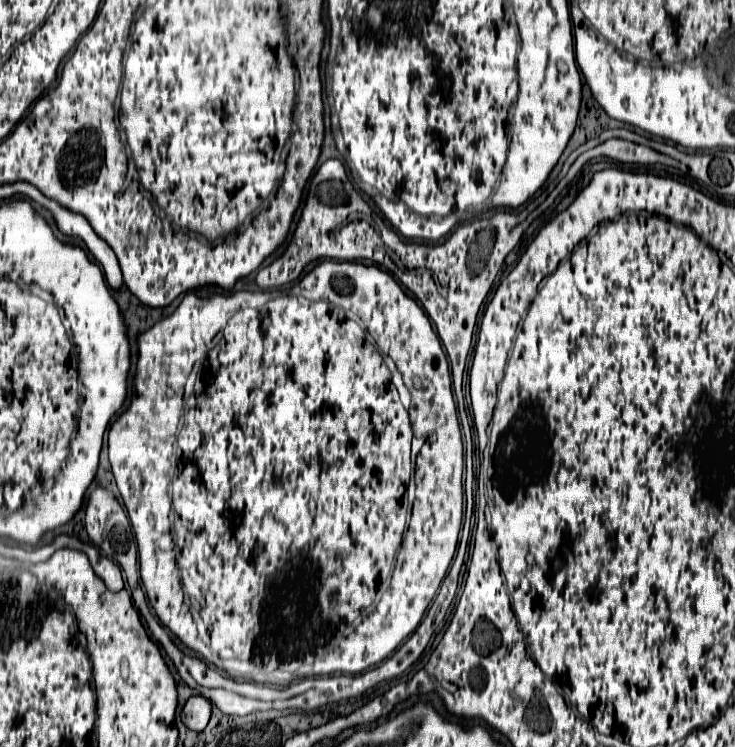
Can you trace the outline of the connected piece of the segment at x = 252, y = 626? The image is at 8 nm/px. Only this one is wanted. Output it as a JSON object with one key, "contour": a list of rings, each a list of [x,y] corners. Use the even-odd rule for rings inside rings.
{"contour":[[[324,259],[324,260],[321,260],[321,261],[319,261],[319,263],[316,263],[316,266],[315,266],[315,267],[314,267],[314,268],[313,268],[313,269],[312,269],[312,271],[310,271],[310,272],[306,272],[306,273],[305,273],[305,274],[304,274],[304,275],[303,275],[303,276],[302,276],[302,277],[301,277],[301,279],[299,279],[299,281],[296,281],[296,283],[294,283],[294,284],[293,284],[293,286],[292,286],[292,287],[291,287],[291,288],[290,288],[290,289],[289,289],[289,291],[278,291],[278,293],[280,293],[280,297],[274,297],[274,299],[272,299],[272,295],[274,295],[274,293],[272,293],[272,291],[258,291],[258,293],[256,293],[256,291],[246,291],[246,290],[241,290],[241,291],[234,291],[234,293],[230,293],[230,295],[226,295],[226,297],[224,297],[224,295],[220,295],[220,293],[214,293],[214,295],[210,295],[210,297],[200,297],[200,295],[198,295],[198,293],[194,293],[194,291],[190,291],[190,293],[186,293],[186,295],[184,295],[184,299],[182,299],[182,303],[180,303],[180,305],[178,305],[178,309],[176,309],[176,311],[174,311],[174,313],[172,313],[172,315],[168,315],[168,317],[166,317],[166,319],[162,319],[162,321],[158,321],[158,323],[156,323],[156,325],[154,325],[154,327],[152,327],[152,329],[148,329],[148,333],[142,333],[142,335],[140,335],[140,337],[138,337],[138,367],[136,367],[136,379],[134,379],[134,395],[132,395],[132,401],[130,401],[130,407],[128,407],[128,409],[126,409],[126,411],[124,411],[124,413],[122,413],[122,415],[120,415],[120,417],[118,417],[118,419],[116,419],[116,421],[114,421],[114,423],[112,423],[112,427],[110,427],[110,431],[108,431],[108,445],[110,445],[110,465],[112,465],[112,473],[114,473],[114,479],[116,479],[116,485],[118,485],[118,489],[120,489],[120,495],[122,495],[122,501],[124,501],[124,505],[126,505],[126,509],[128,509],[128,517],[130,517],[130,521],[132,521],[132,527],[134,527],[134,535],[136,535],[136,543],[138,543],[138,559],[140,559],[140,577],[142,577],[142,585],[144,585],[144,589],[146,589],[146,595],[148,595],[148,601],[150,601],[150,605],[152,605],[152,609],[154,609],[154,611],[156,611],[156,615],[158,615],[158,619],[160,619],[160,623],[162,623],[162,625],[164,625],[164,627],[166,627],[166,629],[168,629],[168,631],[170,631],[170,633],[172,633],[172,635],[174,635],[174,636],[176,636],[176,638],[177,638],[177,639],[178,639],[178,640],[179,640],[179,641],[180,641],[180,643],[182,643],[182,645],[184,645],[184,647],[186,647],[186,648],[188,648],[188,649],[190,649],[190,651],[192,651],[192,652],[193,652],[193,653],[196,653],[196,654],[199,654],[199,658],[201,658],[201,659],[202,659],[202,660],[203,660],[203,661],[204,661],[204,663],[208,663],[208,665],[212,665],[212,667],[214,667],[214,669],[216,669],[216,671],[220,671],[220,673],[222,673],[222,675],[224,675],[224,677],[230,677],[230,679],[234,679],[234,681],[246,681],[246,683],[254,683],[254,685],[262,685],[262,687],[268,687],[268,689],[286,689],[286,687],[288,687],[288,685],[294,685],[294,683],[300,683],[300,681],[304,681],[304,679],[320,679],[320,681],[318,681],[318,683],[316,683],[316,687],[312,687],[312,689],[320,689],[320,691],[328,691],[328,693],[330,693],[330,691],[332,691],[332,693],[336,693],[336,691],[342,691],[342,693],[344,693],[344,695],[338,695],[338,697],[340,697],[340,699],[342,699],[342,701],[348,701],[348,699],[350,699],[350,698],[358,698],[358,697],[354,697],[354,695],[352,695],[352,691],[354,691],[354,689],[352,689],[352,683],[348,683],[348,681],[352,681],[352,677],[354,677],[354,676],[344,676],[344,675],[342,675],[342,676],[339,676],[339,677],[319,677],[319,678],[314,678],[314,677],[316,677],[316,675],[330,675],[330,673],[336,673],[336,671],[340,671],[340,673],[350,673],[350,675],[356,675],[356,673],[362,673],[362,671],[366,671],[366,669],[368,669],[368,667],[374,667],[374,665],[378,665],[378,663],[382,663],[382,661],[384,661],[384,659],[386,659],[386,657],[390,657],[390,655],[392,655],[392,651],[394,651],[394,649],[396,649],[396,647],[398,647],[398,645],[400,645],[400,643],[402,643],[402,641],[404,641],[404,639],[406,639],[406,637],[408,637],[408,635],[410,635],[410,633],[414,633],[414,629],[416,629],[416,627],[418,627],[418,623],[420,623],[420,619],[422,619],[422,615],[424,615],[424,611],[426,611],[426,607],[429,607],[429,605],[430,605],[430,601],[432,601],[432,599],[434,599],[434,595],[436,595],[436,591],[438,591],[438,587],[440,587],[440,583],[442,583],[442,579],[446,579],[446,571],[448,571],[448,565],[450,565],[450,564],[451,564],[451,562],[452,562],[452,560],[453,560],[453,558],[454,558],[454,553],[455,553],[455,555],[456,555],[456,557],[455,557],[455,558],[454,558],[454,560],[453,560],[453,563],[452,563],[452,566],[451,566],[451,568],[450,568],[450,569],[452,569],[452,567],[458,567],[458,579],[459,579],[459,573],[460,573],[460,570],[461,570],[461,567],[462,567],[462,565],[463,565],[463,562],[464,562],[464,557],[465,557],[465,554],[466,554],[466,549],[467,549],[467,545],[468,545],[468,538],[470,538],[470,535],[471,535],[471,533],[470,533],[470,531],[471,531],[471,520],[472,520],[472,516],[473,516],[473,514],[474,514],[474,508],[475,508],[475,502],[474,502],[474,497],[473,497],[473,482],[474,482],[474,478],[475,478],[475,476],[474,476],[474,471],[473,471],[473,458],[474,458],[474,457],[475,457],[475,458],[476,458],[476,455],[475,455],[475,454],[474,454],[474,453],[476,453],[476,452],[475,452],[475,451],[476,451],[476,450],[477,450],[477,447],[474,447],[474,444],[473,444],[473,440],[472,440],[472,436],[473,436],[473,431],[472,431],[472,428],[471,428],[471,425],[470,425],[470,422],[469,422],[469,419],[468,419],[468,416],[467,416],[467,412],[466,412],[466,409],[465,409],[465,403],[464,403],[464,395],[463,395],[463,392],[462,392],[462,382],[463,382],[463,374],[464,374],[464,373],[462,373],[462,375],[460,375],[460,379],[454,379],[454,377],[452,377],[452,367],[450,367],[450,361],[448,361],[448,353],[446,353],[446,347],[444,347],[444,343],[442,343],[442,341],[440,341],[440,335],[438,335],[438,331],[436,331],[436,325],[434,325],[434,323],[432,323],[432,319],[430,319],[430,317],[428,317],[428,313],[426,313],[426,309],[424,309],[424,307],[422,307],[422,303],[420,303],[420,301],[418,301],[418,299],[416,299],[416,295],[414,295],[414,293],[412,293],[412,292],[411,292],[411,293],[406,293],[406,291],[407,291],[407,290],[406,290],[406,289],[405,289],[405,287],[404,287],[404,286],[403,286],[403,284],[402,284],[402,283],[401,283],[401,282],[400,282],[400,281],[399,281],[399,280],[398,280],[398,279],[396,279],[396,278],[395,278],[395,279],[394,279],[394,278],[395,278],[395,277],[392,277],[392,275],[390,275],[390,273],[388,273],[388,271],[384,271],[384,269],[380,269],[380,267],[376,267],[376,265],[370,265],[370,267],[368,267],[368,265],[364,265],[364,263],[358,263],[358,261],[330,261],[330,259]],[[382,353],[386,353],[386,355],[390,355],[390,357],[392,357],[392,359],[394,359],[394,363],[396,363],[396,367],[398,367],[398,371],[400,371],[400,373],[402,373],[402,377],[404,377],[404,381],[406,381],[406,385],[408,385],[408,387],[410,387],[410,391],[412,391],[412,405],[410,405],[410,417],[408,417],[408,411],[406,411],[406,409],[404,409],[404,407],[402,407],[402,403],[400,403],[400,397],[398,397],[398,392],[397,392],[397,390],[396,390],[396,388],[395,388],[395,387],[394,387],[394,385],[393,385],[393,384],[392,384],[392,383],[391,383],[391,373],[390,373],[390,371],[389,371],[389,369],[388,369],[388,367],[387,367],[387,366],[386,366],[386,363],[384,363],[384,357],[382,357]],[[196,361],[198,361],[198,363],[200,363],[200,367],[198,367],[198,373],[196,373],[196,379],[194,379],[194,387],[192,387],[192,393],[190,393],[190,395],[188,395],[188,397],[184,397],[184,389],[186,389],[186,381],[188,381],[188,375],[190,375],[190,371],[192,371],[192,367],[194,367],[194,363],[196,363]],[[414,377],[420,377],[420,379],[422,379],[422,389],[414,389],[414,383],[412,383],[412,379],[414,379]],[[180,415],[182,415],[182,429],[180,429],[180,433],[178,433],[178,435],[180,435],[180,437],[178,437],[178,439],[176,439],[176,429],[178,429],[178,423],[180,423]],[[412,431],[414,431],[414,437],[420,437],[420,439],[424,439],[424,445],[422,445],[422,449],[420,449],[420,453],[418,453],[418,457],[416,457],[416,471],[414,471],[414,463],[413,463],[413,461],[412,461],[412,459],[411,459],[411,441],[412,441],[412,438],[413,438],[413,432],[412,432]],[[463,444],[468,444],[468,477],[466,477],[466,474],[465,474],[465,472],[463,472],[463,468],[464,468],[464,456],[463,456]],[[412,471],[414,471],[414,478],[415,478],[415,482],[416,482],[416,496],[415,496],[415,499],[414,499],[414,501],[413,501],[413,502],[412,502],[412,503],[411,503],[411,505],[410,505],[410,507],[408,507],[408,505],[402,505],[402,497],[404,497],[404,495],[406,495],[406,485],[408,485],[408,481],[410,481],[410,477],[412,477]]]}

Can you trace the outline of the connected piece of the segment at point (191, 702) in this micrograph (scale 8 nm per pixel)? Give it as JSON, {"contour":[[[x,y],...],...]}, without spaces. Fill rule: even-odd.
{"contour":[[[194,695],[186,701],[186,705],[182,707],[182,713],[180,713],[180,719],[182,723],[192,729],[192,731],[202,731],[206,725],[208,725],[208,719],[210,719],[210,713],[212,713],[212,705],[210,701],[206,701],[204,697],[200,695]]]}

